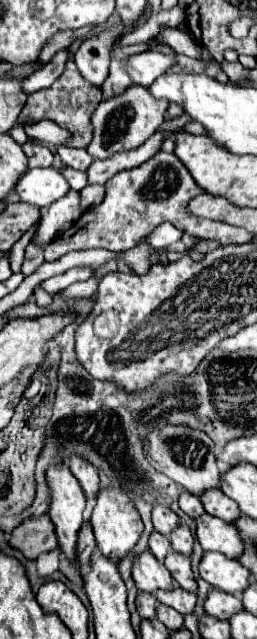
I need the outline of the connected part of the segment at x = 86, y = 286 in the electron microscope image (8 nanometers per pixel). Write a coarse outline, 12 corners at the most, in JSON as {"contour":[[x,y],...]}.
{"contour":[[93,274],[87,282],[77,282],[63,290],[65,298],[91,296],[103,276]]}

